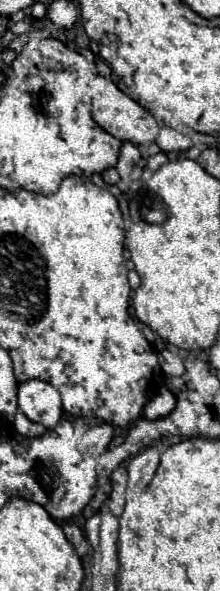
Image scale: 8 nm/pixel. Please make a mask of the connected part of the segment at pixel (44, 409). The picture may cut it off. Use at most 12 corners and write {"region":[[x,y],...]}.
{"region":[[28,380],[18,388],[18,408],[50,430],[62,416],[52,384]]}

